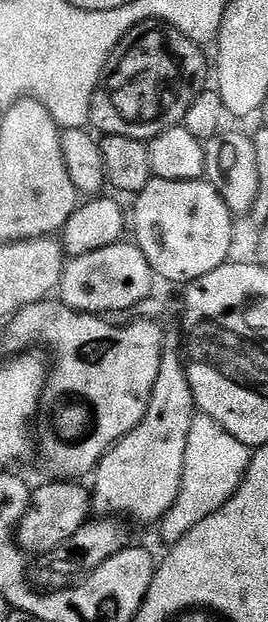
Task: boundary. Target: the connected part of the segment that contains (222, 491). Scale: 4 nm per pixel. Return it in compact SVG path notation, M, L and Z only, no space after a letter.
M194 416L192 431L188 431L188 447L184 447L184 475L180 495L160 522L162 537L167 541L167 546L173 547L180 539L184 539L184 535L188 535L194 527L220 511L224 503L228 503L230 496L246 477L251 456L251 446L228 435L228 431L220 427L220 423L216 423L211 417Z

